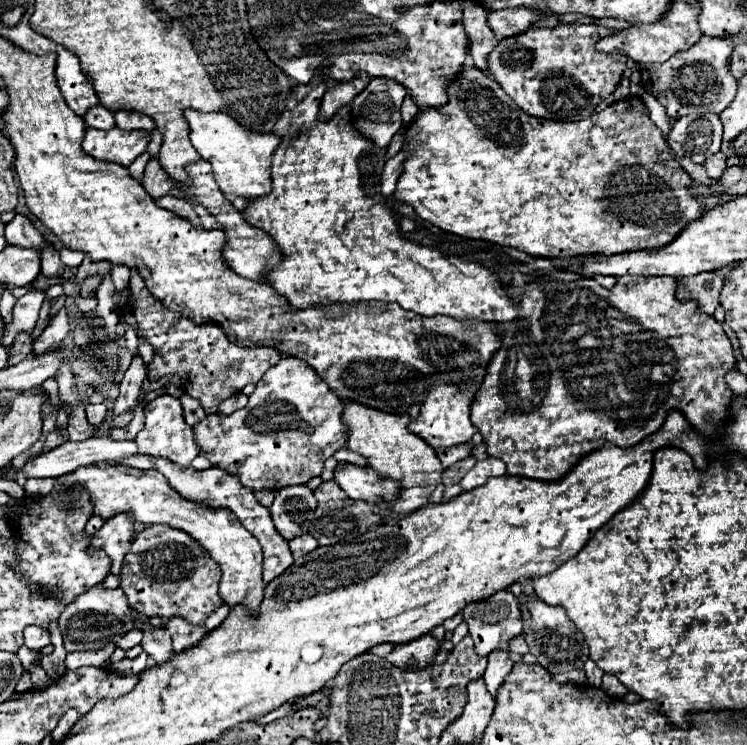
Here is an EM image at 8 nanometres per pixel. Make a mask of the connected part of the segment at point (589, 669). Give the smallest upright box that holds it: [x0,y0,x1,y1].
[584,659,604,687]

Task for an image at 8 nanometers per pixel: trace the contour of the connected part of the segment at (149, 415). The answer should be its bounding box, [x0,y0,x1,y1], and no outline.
[135,394,199,468]

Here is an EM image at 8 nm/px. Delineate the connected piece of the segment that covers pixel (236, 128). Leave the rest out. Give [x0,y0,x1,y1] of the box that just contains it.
[185,110,281,200]

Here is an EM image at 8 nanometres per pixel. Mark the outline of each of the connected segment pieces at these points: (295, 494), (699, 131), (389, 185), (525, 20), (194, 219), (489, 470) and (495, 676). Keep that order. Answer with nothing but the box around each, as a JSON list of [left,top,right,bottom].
[[269,486,317,540],[667,114,721,164],[381,152,403,198],[487,6,545,40],[155,196,201,226],[459,458,505,490],[483,652,513,696]]

